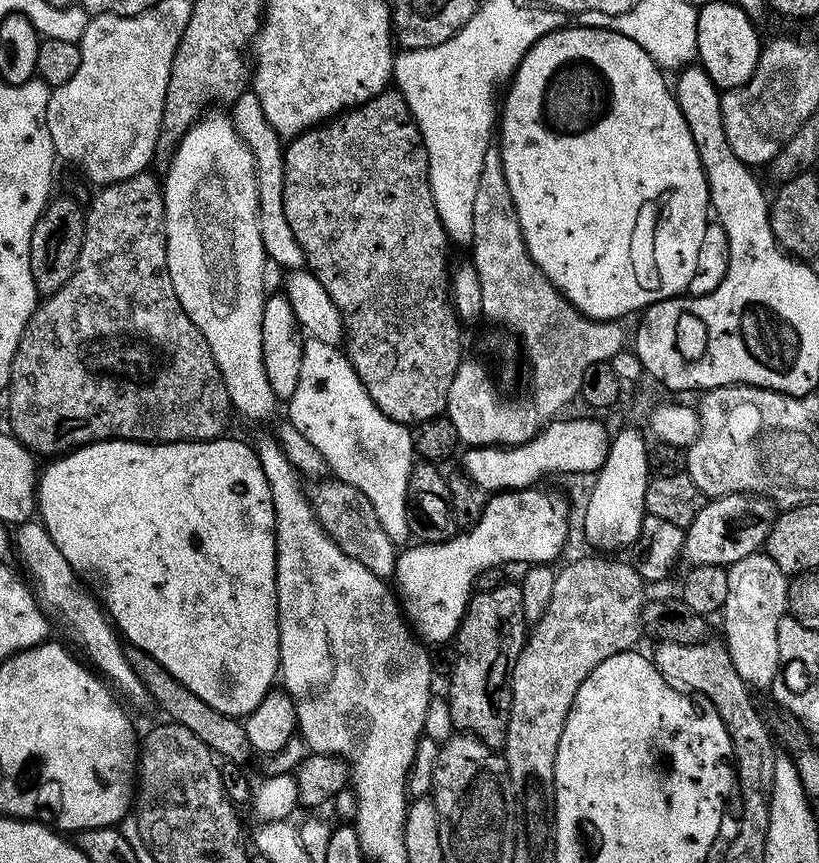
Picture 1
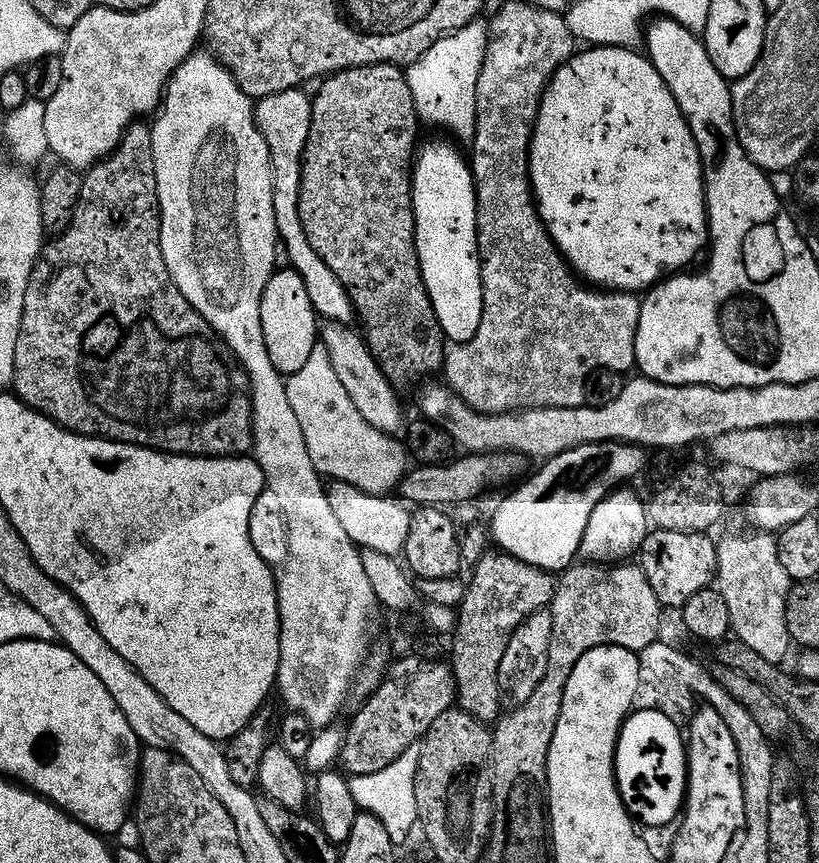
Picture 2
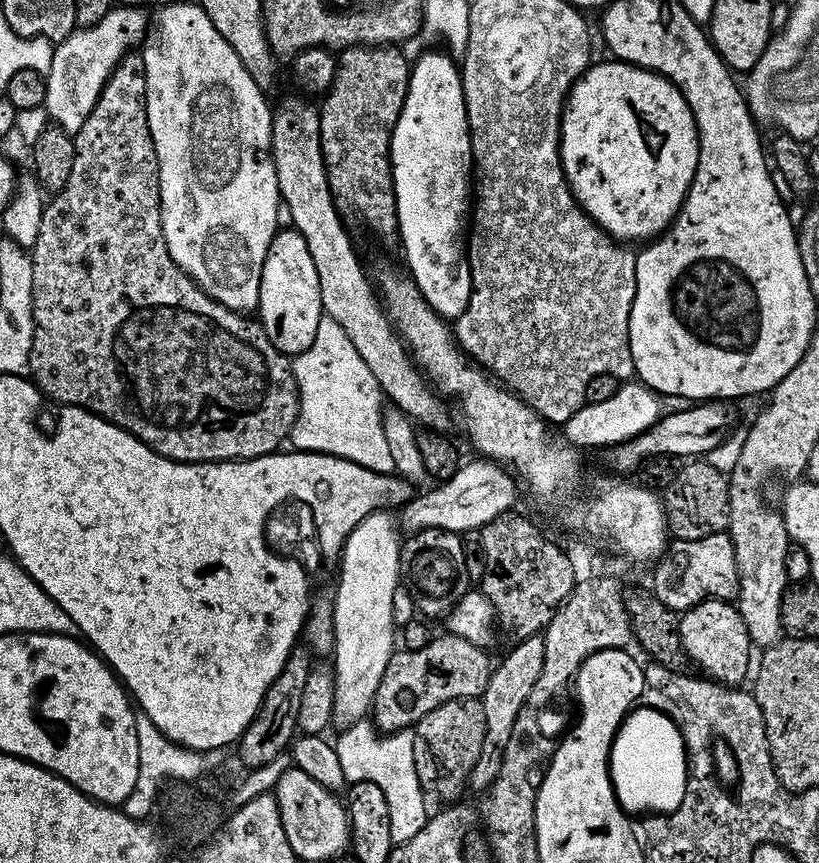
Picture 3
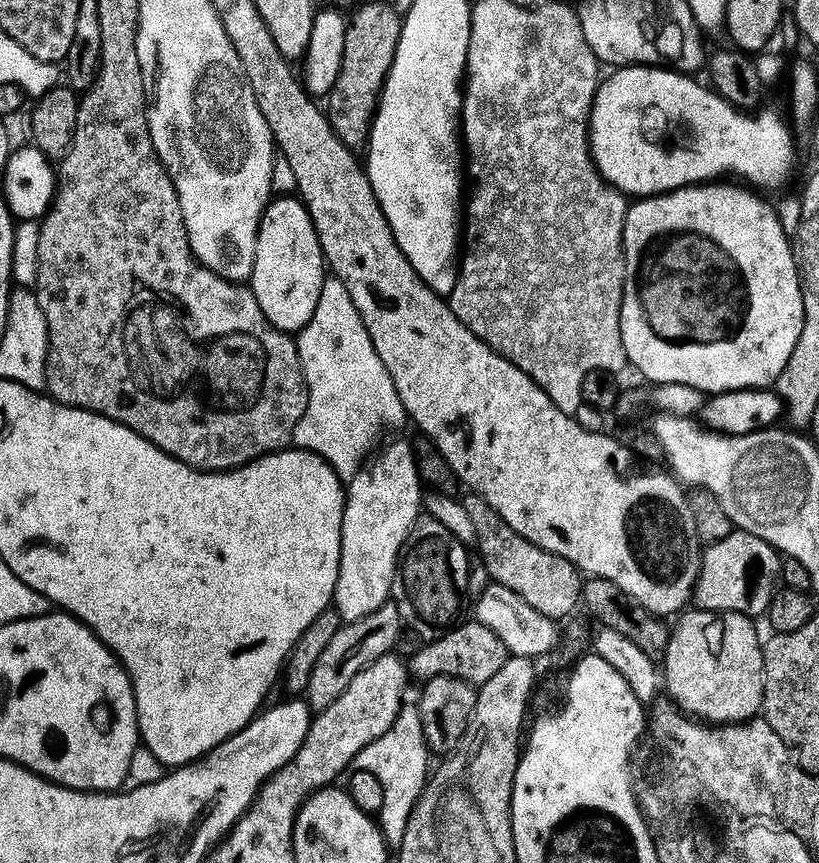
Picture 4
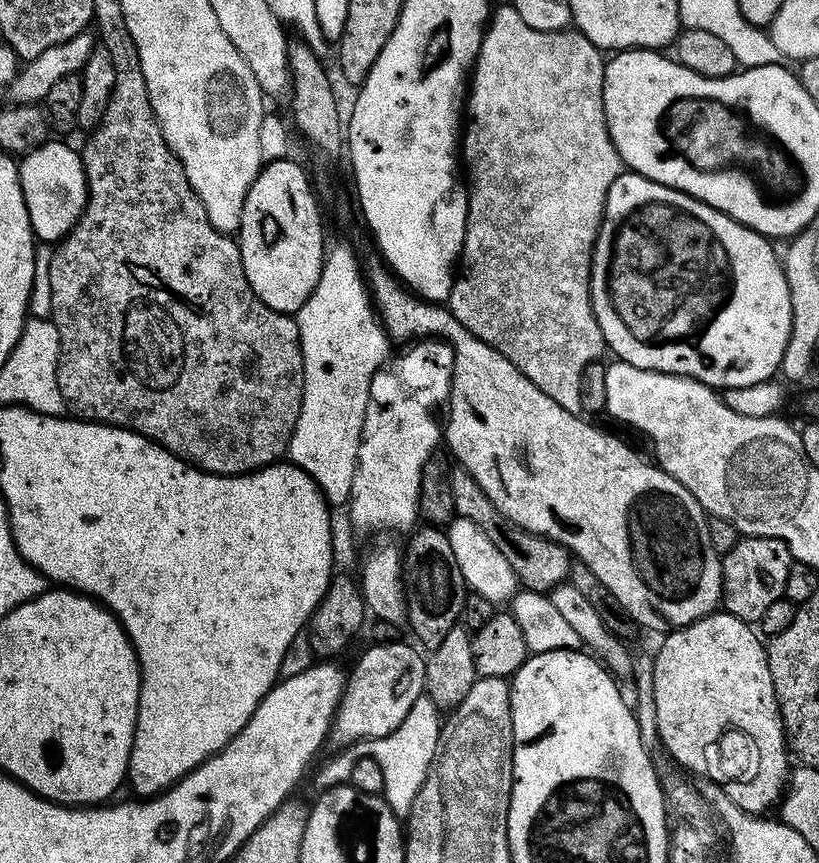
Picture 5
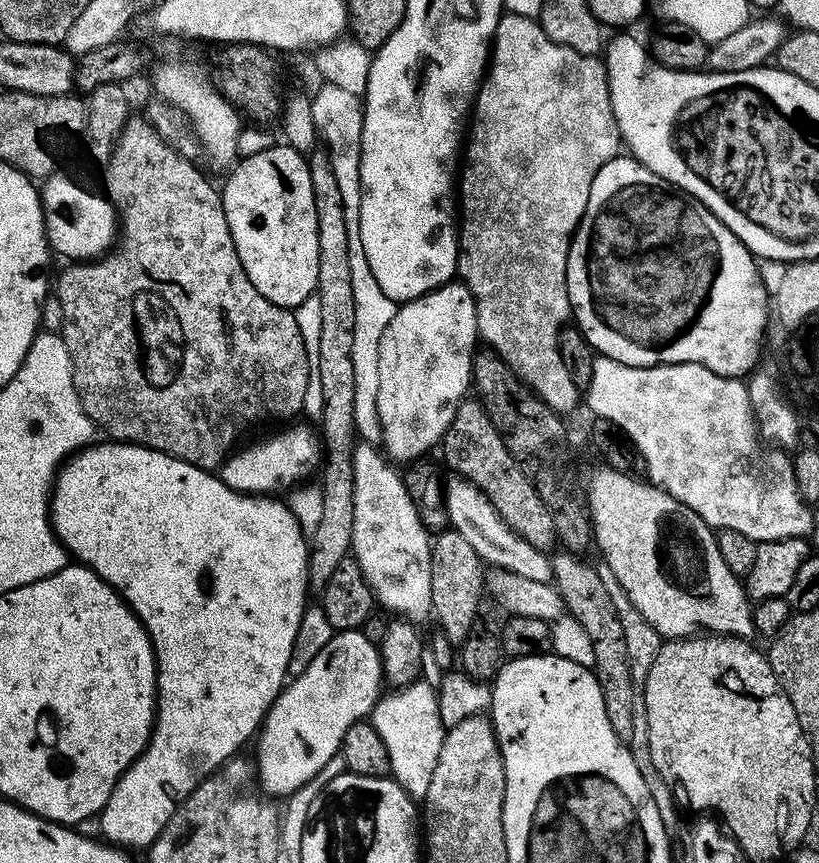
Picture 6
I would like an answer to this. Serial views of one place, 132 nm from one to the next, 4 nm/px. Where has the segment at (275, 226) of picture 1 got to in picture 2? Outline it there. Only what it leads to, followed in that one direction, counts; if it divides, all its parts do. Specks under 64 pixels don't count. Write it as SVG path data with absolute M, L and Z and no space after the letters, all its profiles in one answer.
M303 87L287 88L278 90L278 94L266 94L255 101L252 109L252 116L256 119L258 130L262 138L266 138L266 150L270 150L270 162L272 163L272 193L274 194L274 222L276 223L276 234L279 243L282 245L282 252L288 255L287 263L302 278L306 285L306 294L310 294L310 302L314 306L317 317L325 318L327 321L347 325L348 319L353 319L354 309L352 299L348 292L338 282L334 270L326 266L322 258L318 258L318 250L310 246L306 238L306 230L302 230L302 218L298 218L298 194L300 193L300 179L302 178L302 154L306 144L306 134L310 132L310 114L312 113L312 101L309 93L303 92Z

